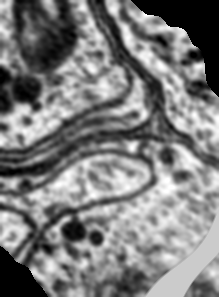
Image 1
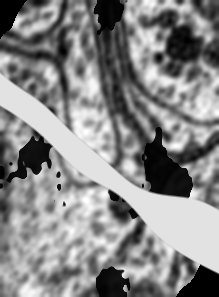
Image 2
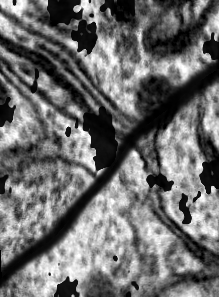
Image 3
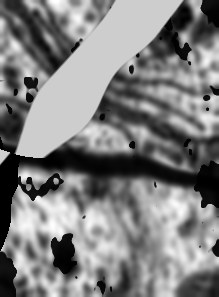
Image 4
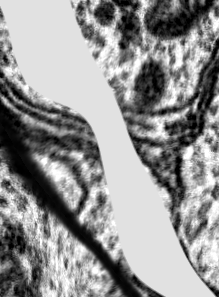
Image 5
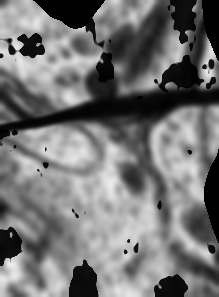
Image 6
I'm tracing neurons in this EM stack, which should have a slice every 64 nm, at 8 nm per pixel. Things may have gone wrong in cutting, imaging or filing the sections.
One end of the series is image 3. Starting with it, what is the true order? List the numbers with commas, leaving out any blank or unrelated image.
3, 5, 1, 2, 6, 4

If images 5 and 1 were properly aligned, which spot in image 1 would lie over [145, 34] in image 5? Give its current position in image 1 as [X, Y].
[44, 82]

